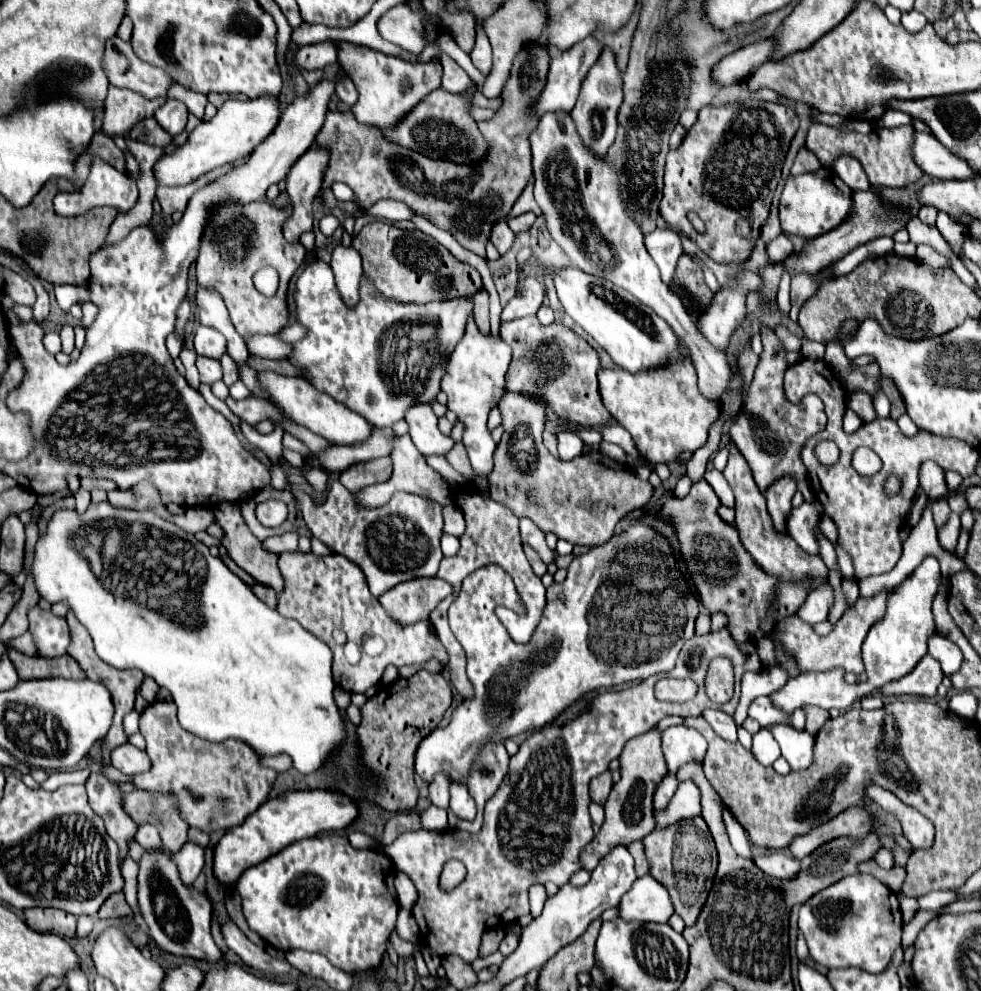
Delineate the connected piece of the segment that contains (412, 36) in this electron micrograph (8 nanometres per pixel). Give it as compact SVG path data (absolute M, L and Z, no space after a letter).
M400 4L382 14L376 26L384 40L418 56L426 46L426 26L422 18L430 20L424 8L412 10L410 6Z

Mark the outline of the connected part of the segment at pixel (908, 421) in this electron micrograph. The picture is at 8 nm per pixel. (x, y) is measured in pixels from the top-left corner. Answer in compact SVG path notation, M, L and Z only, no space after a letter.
M907 413L903 414L898 420L897 424L900 430L909 436L914 436L918 433L919 428L912 421L912 419L908 416Z

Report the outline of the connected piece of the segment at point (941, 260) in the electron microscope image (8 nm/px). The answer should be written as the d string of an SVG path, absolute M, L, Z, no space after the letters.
M924 244L918 246L914 258L922 260L922 264L926 264L928 268L934 268L934 270L938 270L938 268L950 268L950 260L944 254L936 252L932 246L924 246Z

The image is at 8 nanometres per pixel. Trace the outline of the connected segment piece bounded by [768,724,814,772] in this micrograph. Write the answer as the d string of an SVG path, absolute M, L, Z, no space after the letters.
M782 724L768 728L768 730L778 740L780 748L782 748L782 756L788 760L788 764L794 772L806 770L812 766L812 762L814 762L814 754L812 754L814 736L812 734L805 730L794 730L794 728L788 728Z

